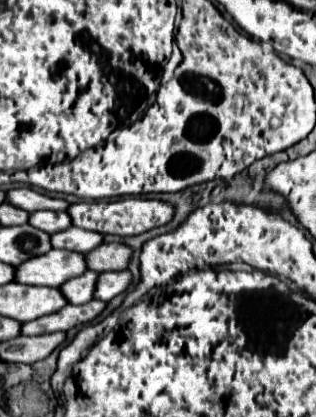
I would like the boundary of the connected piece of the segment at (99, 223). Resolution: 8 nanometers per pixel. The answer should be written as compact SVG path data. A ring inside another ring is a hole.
M122 199L122 201L96 201L96 203L74 203L66 211L72 219L72 225L96 233L114 233L114 235L140 235L148 229L162 227L174 215L174 207L156 199Z

